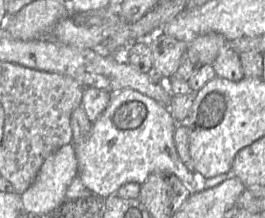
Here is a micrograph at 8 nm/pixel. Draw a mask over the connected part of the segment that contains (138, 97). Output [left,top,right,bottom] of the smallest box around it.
[72,89,194,198]

